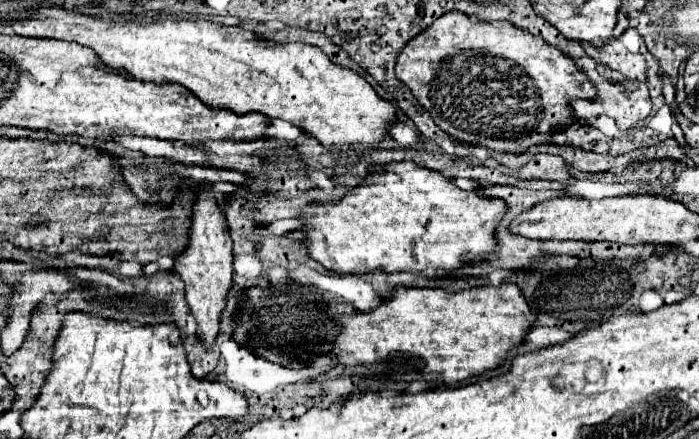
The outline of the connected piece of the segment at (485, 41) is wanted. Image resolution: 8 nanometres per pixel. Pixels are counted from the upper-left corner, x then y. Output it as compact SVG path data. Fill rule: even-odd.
M447 11L445 15L441 15L437 21L433 21L433 25L429 25L425 31L421 31L417 37L413 37L405 47L403 51L399 53L397 57L397 65L395 65L395 75L401 83L405 83L411 93L415 95L415 99L429 111L429 115L433 117L435 125L439 129L443 129L447 135L451 135L453 139L457 141L463 141L467 145L475 145L475 147L487 147L487 149L493 149L493 151L509 151L509 153L523 153L527 151L529 145L533 145L531 141L531 133L533 131L541 131L541 133L553 133L565 125L569 125L571 121L581 121L581 119L575 119L567 105L569 101L573 99L593 99L595 97L595 87L593 83L575 67L575 63L565 57L559 49L547 45L541 37L535 37L523 29L517 29L515 25L507 23L507 21L493 21L493 23L485 23L485 21L471 21L467 15L459 13L459 11Z

